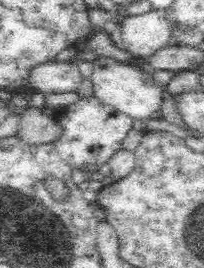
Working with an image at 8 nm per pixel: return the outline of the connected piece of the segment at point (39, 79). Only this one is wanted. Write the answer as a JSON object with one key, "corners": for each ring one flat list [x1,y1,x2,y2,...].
{"corners":[[54,60,32,67,26,81,36,92,46,95,73,92,83,78,77,64]]}

